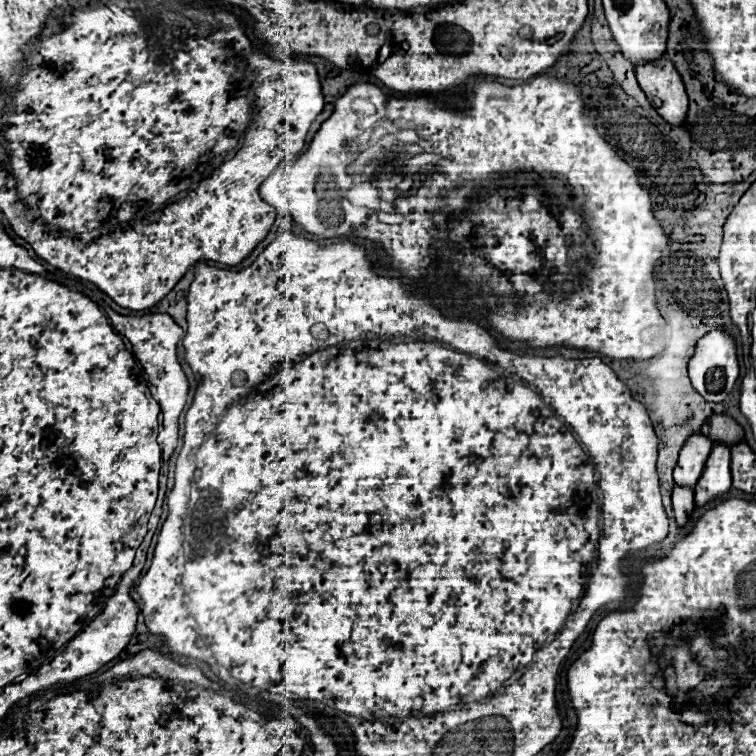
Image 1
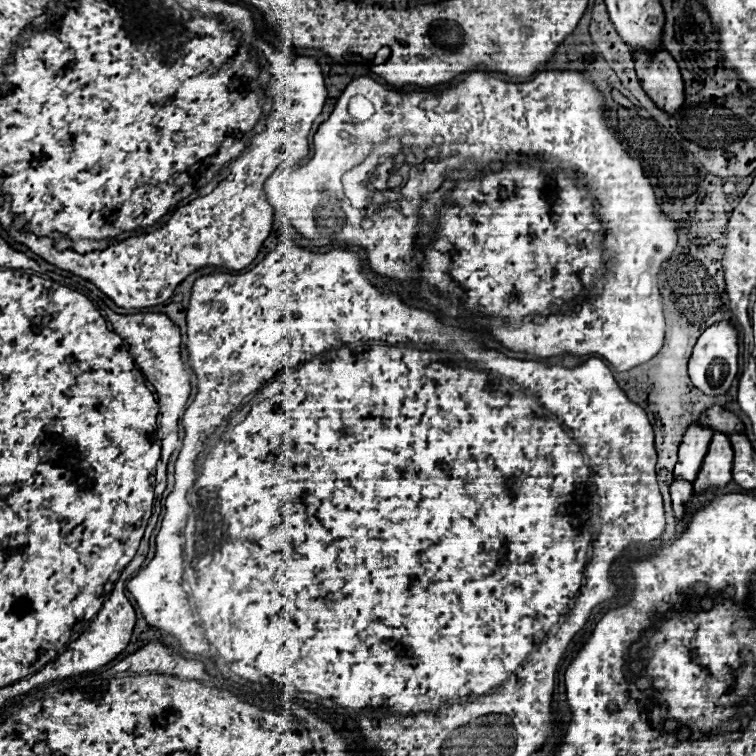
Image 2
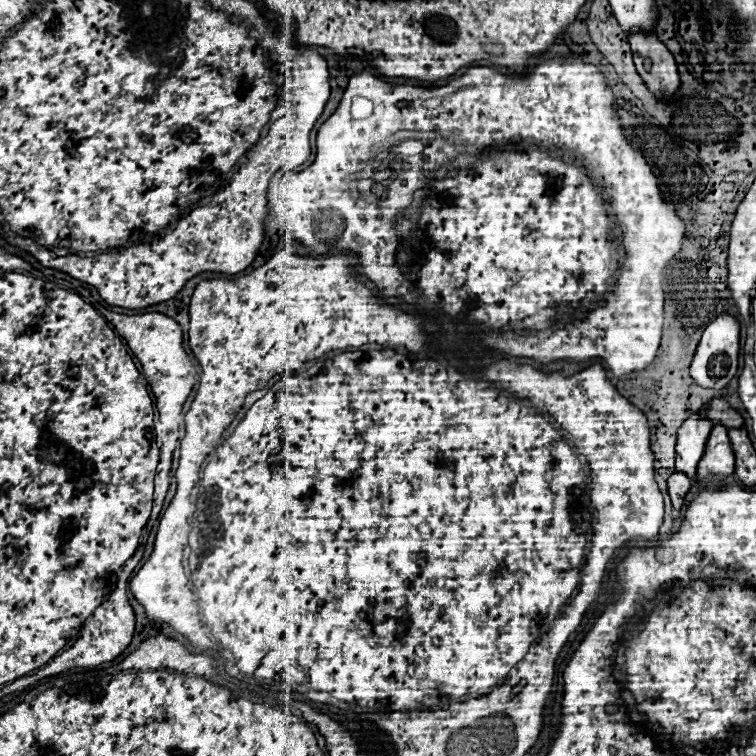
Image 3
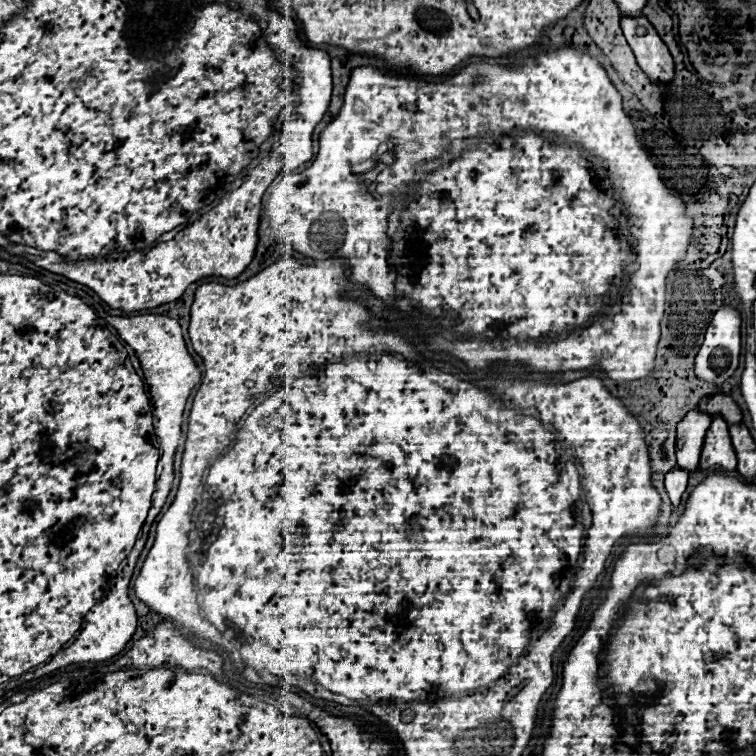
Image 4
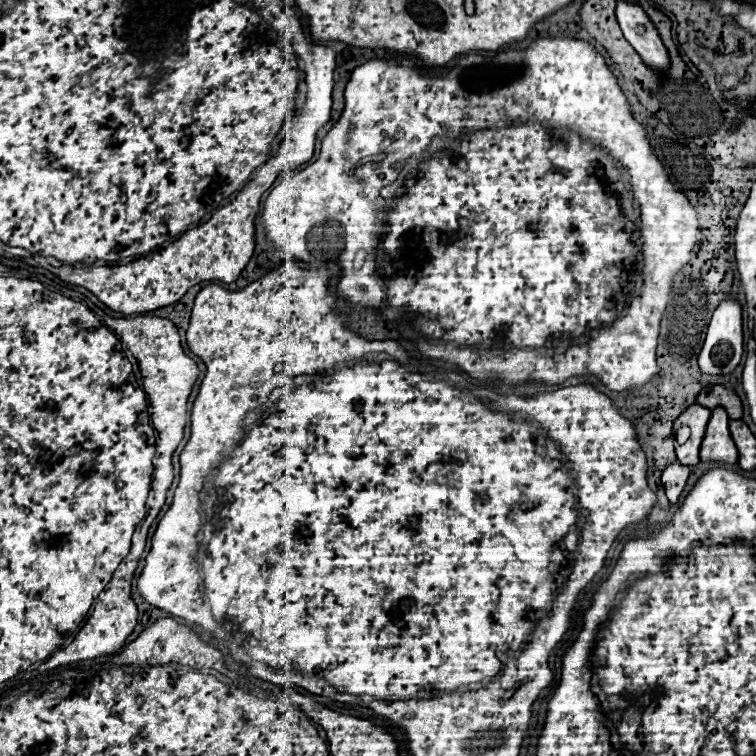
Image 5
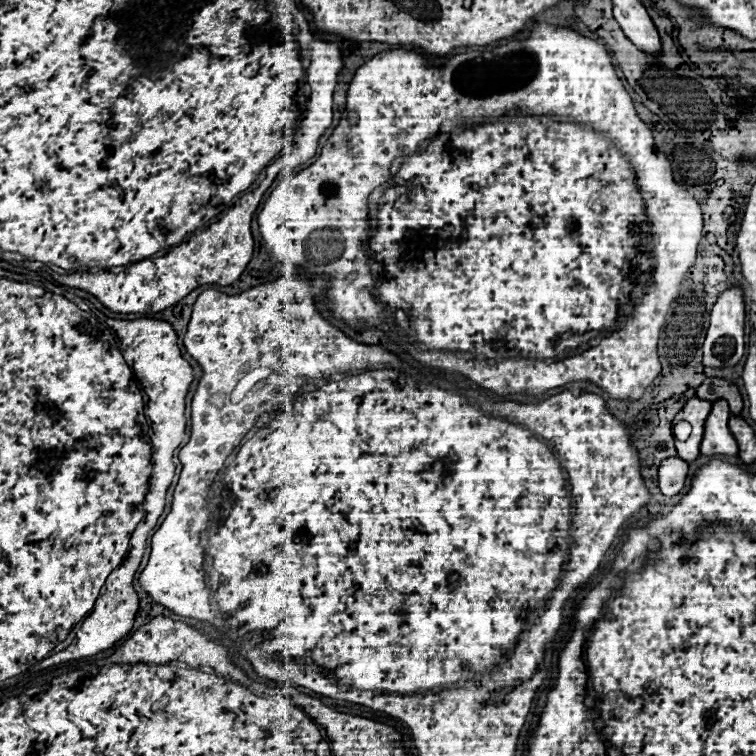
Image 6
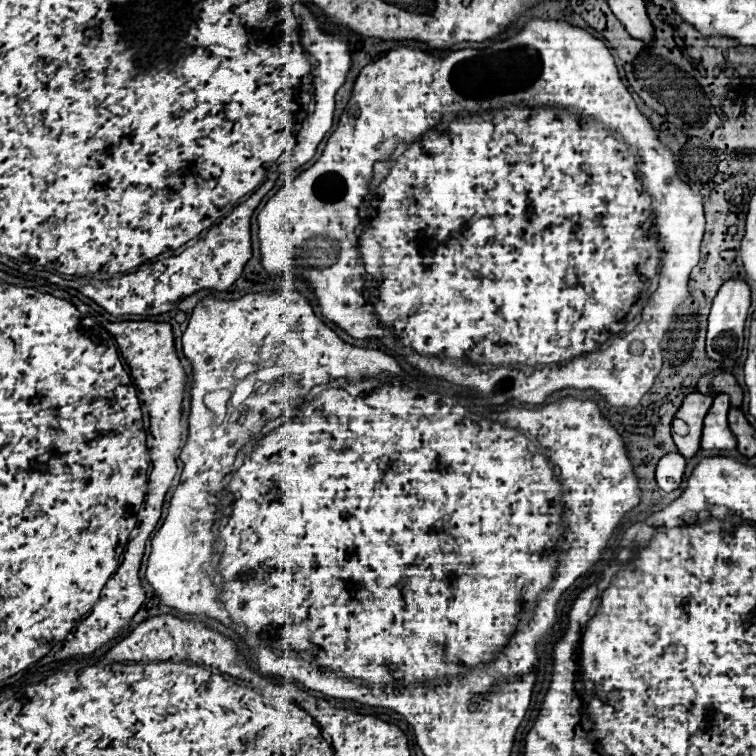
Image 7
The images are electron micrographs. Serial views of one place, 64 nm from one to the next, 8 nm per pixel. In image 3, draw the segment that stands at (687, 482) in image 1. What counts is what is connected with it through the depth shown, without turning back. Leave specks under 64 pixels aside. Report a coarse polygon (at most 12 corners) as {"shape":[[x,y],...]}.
{"shape":[[692,414],[680,426],[676,470],[688,478],[704,454],[712,422]]}

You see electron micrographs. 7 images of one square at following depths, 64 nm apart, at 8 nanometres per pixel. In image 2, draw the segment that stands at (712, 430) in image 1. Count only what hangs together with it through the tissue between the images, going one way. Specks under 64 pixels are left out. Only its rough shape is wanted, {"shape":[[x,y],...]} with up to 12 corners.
{"shape":[[712,406],[700,422],[728,436],[744,432],[734,412]]}

